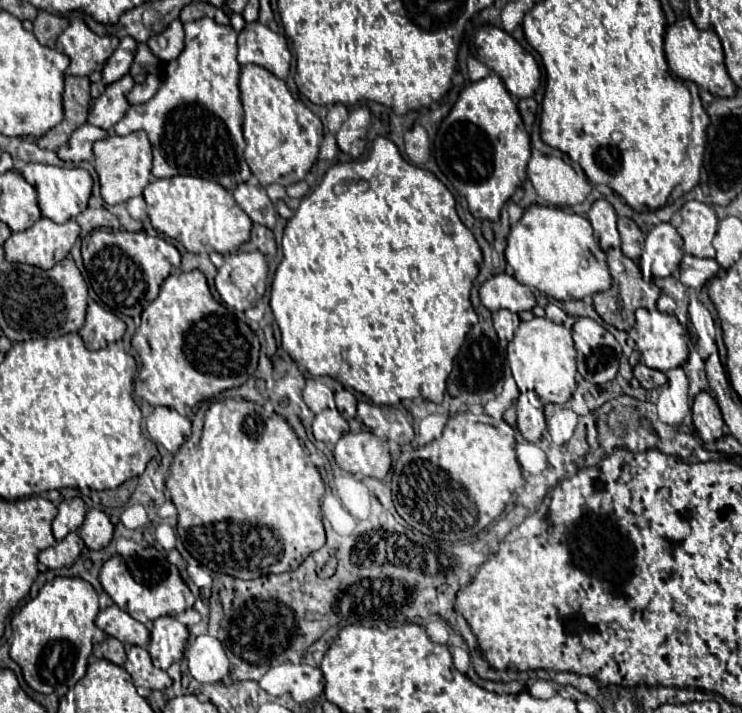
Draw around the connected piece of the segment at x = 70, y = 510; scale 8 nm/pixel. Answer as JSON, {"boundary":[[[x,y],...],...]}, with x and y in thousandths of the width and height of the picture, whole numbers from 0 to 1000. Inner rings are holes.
{"boundary":[[[96,697],[96,700],[85,700],[80,705],[80,719],[71,728],[71,750],[77,759],[82,759],[90,748],[104,745],[112,736],[117,711],[106,697]]]}

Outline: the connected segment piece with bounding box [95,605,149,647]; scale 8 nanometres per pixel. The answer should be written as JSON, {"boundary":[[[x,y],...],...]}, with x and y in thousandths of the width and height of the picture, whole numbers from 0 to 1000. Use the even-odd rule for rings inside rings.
{"boundary":[[[150,849],[144,854],[139,854],[131,868],[128,868],[131,879],[139,882],[144,891],[174,902],[174,905],[187,905],[187,907],[198,907],[201,905],[201,882],[182,871],[171,857],[160,854],[158,849]]]}

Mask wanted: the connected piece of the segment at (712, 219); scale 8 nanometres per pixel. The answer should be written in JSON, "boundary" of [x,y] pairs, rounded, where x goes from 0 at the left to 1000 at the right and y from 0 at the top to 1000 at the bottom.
{"boundary":[[[926,282],[918,290],[920,313],[912,318],[923,338],[923,355],[934,360],[964,360],[961,332],[966,327],[966,302],[958,288],[945,282]]]}

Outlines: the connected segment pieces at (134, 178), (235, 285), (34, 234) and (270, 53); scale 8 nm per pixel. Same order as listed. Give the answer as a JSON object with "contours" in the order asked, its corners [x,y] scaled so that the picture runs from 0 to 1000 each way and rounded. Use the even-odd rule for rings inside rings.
{"contours":[[[[187,184],[174,187],[168,192],[147,189],[144,195],[131,198],[125,203],[125,215],[128,215],[128,240],[136,254],[136,276],[142,285],[158,288],[193,271],[204,243],[204,203],[198,187]]],[[[349,352],[309,355],[292,380],[290,403],[298,422],[314,433],[330,436],[354,417],[360,405],[360,366]]],[[[55,304],[44,318],[26,324],[26,327],[15,327],[12,335],[4,341],[4,349],[7,349],[9,366],[15,369],[36,369],[36,372],[47,372],[55,377],[69,377],[74,369],[90,360],[104,332],[106,332],[106,316],[101,310],[90,310],[80,316],[80,313],[71,313],[69,307]]],[[[349,29],[333,32],[322,46],[319,66],[322,91],[352,91],[376,111],[384,111],[389,105],[392,74],[387,66],[387,55],[365,43],[360,35]]]]}

